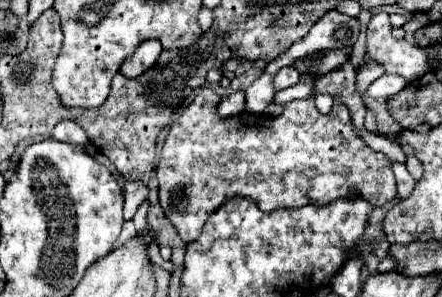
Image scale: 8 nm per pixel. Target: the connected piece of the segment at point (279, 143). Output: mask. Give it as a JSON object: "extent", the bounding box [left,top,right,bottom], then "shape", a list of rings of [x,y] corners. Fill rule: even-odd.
{"extent":[157,89,397,243],"shape":[[[199,89],[195,99],[185,107],[179,121],[169,129],[165,139],[161,161],[157,167],[159,203],[165,217],[173,223],[179,237],[185,243],[193,243],[209,213],[235,195],[245,195],[257,203],[261,211],[273,211],[279,207],[303,207],[303,205],[327,205],[339,197],[353,193],[363,195],[373,207],[383,207],[397,197],[397,185],[391,171],[391,163],[383,153],[377,153],[365,145],[365,141],[353,129],[351,117],[343,103],[335,101],[329,115],[321,115],[315,109],[313,99],[295,99],[283,105],[283,113],[277,117],[259,113],[239,113],[221,117],[217,113],[221,95],[215,89]]]}

